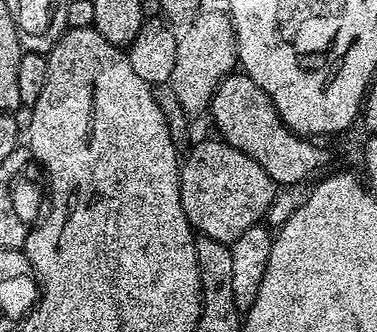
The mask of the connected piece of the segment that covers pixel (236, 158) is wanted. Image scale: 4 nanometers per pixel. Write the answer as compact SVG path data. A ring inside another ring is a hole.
M204 140L198 143L181 161L180 195L183 211L193 229L200 235L232 245L252 226L259 225L271 208L278 187L256 160L240 150L229 149L228 160L220 156L221 141Z

